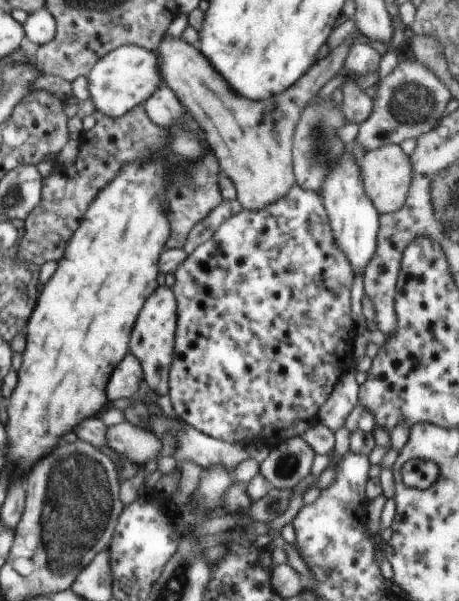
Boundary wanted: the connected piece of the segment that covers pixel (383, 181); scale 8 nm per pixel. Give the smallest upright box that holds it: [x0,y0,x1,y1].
[359,145,412,215]

